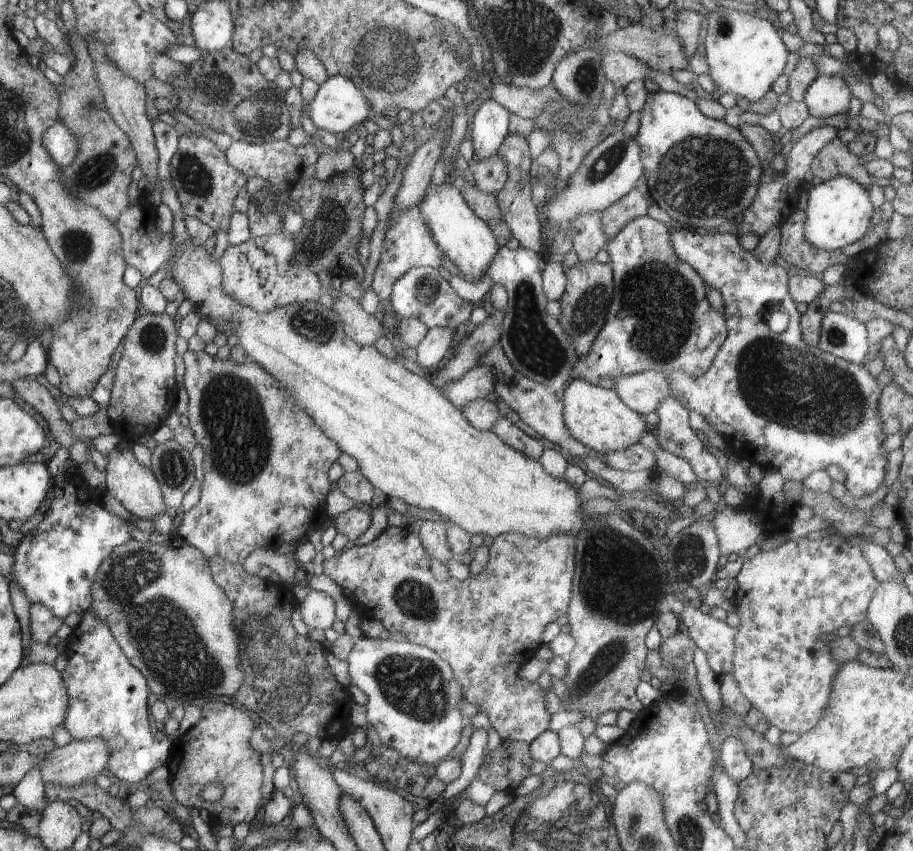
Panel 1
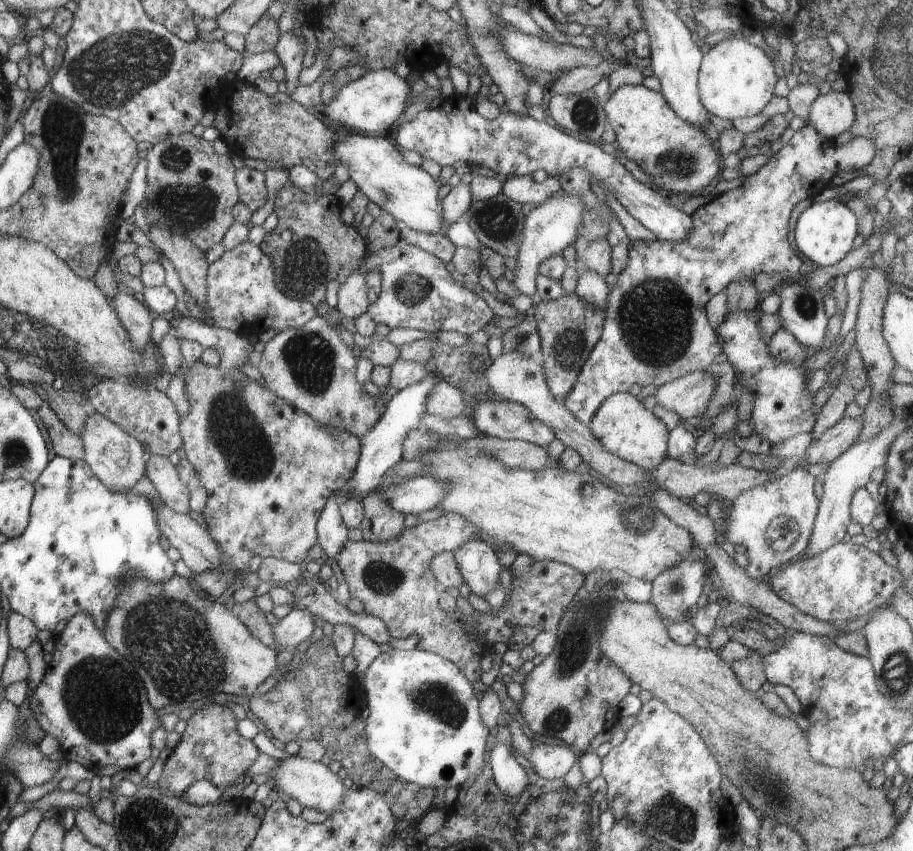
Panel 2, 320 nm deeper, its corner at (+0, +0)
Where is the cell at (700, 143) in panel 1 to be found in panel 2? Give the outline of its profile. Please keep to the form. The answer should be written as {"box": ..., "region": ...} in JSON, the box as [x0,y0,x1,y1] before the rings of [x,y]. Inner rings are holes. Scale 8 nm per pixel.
{"box":[603,85,723,195],"region":[[[626,85],[608,94],[603,106],[622,154],[648,174],[654,188],[664,195],[704,194],[712,180],[722,173],[723,160],[705,130],[682,120],[661,92],[648,90],[643,85]]]}

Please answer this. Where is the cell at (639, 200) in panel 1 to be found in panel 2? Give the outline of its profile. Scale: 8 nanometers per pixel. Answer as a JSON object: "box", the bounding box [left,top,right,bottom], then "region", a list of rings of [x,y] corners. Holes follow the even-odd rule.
{"box":[573,236,612,277],"region":[[[608,236],[598,238],[594,242],[580,238],[576,240],[574,248],[576,249],[576,262],[573,266],[578,272],[582,270],[594,270],[598,274],[606,277],[611,273],[612,261],[611,254],[612,248],[610,246]]]}

